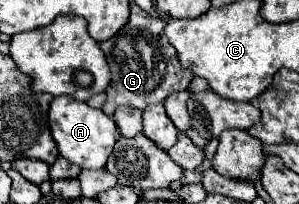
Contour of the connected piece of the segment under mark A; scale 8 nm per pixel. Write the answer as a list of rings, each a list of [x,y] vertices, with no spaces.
[[[56,96],[50,104],[48,122],[62,158],[88,170],[104,168],[116,142],[116,124],[112,118],[108,118],[102,110],[90,108],[86,102],[76,102],[72,96]]]

